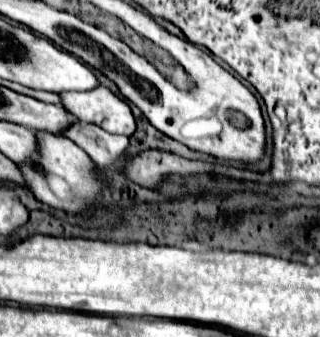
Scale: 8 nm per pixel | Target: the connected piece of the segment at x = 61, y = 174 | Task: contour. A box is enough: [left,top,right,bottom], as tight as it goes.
[19,131,101,213]

